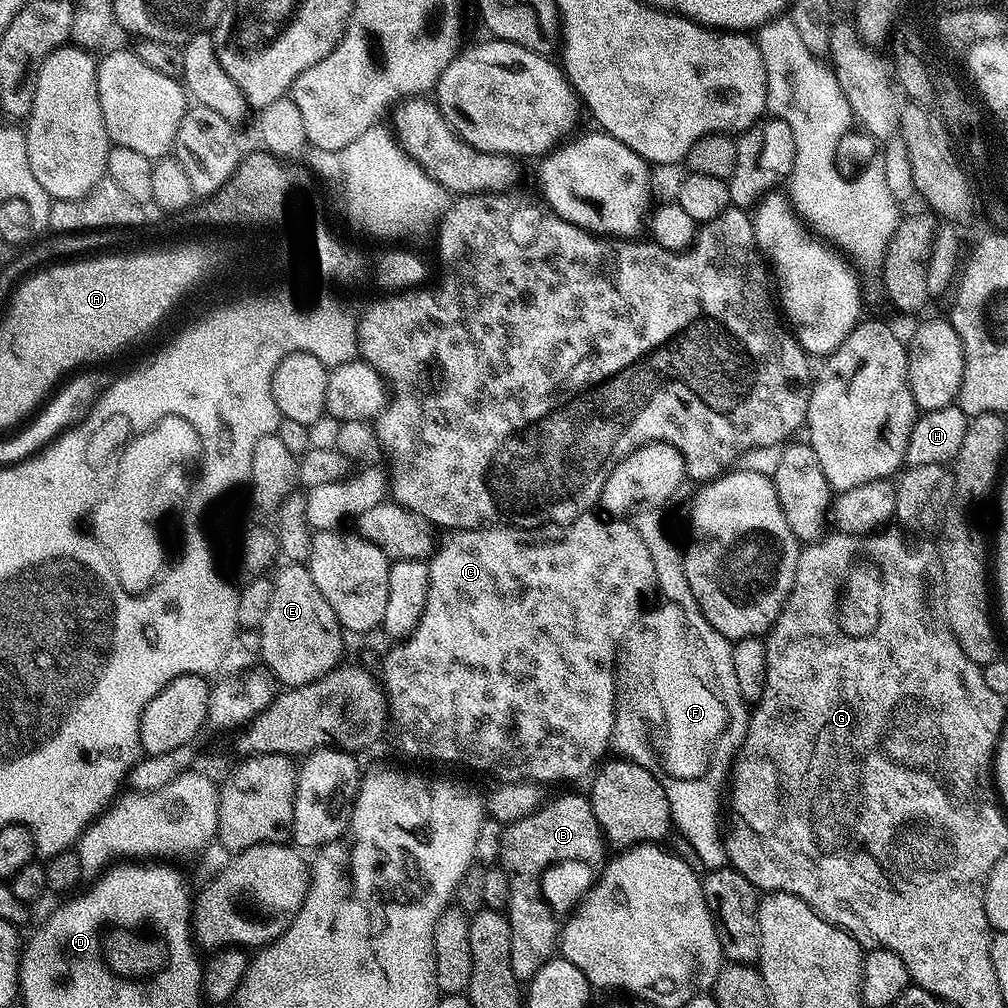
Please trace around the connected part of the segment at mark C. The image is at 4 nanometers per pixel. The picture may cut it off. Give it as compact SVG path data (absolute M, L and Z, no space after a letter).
M589 514L589 515L586 515L586 516L579 516L579 517L578 517L578 518L577 518L577 519L576 519L576 520L575 520L575 521L574 521L574 522L573 522L573 523L572 523L572 524L545 524L545 525L544 525L544 527L543 527L543 528L509 528L509 527L507 527L507 526L497 526L497 527L495 527L495 528L461 528L461 529L459 529L459 530L452 530L452 531L449 531L449 532L448 532L448 533L447 533L447 535L445 535L445 536L448 536L448 537L446 537L446 538L445 538L445 540L444 540L444 541L442 541L442 542L441 542L441 544L440 544L440 541L439 541L439 544L438 544L438 547L437 547L437 548L436 548L436 549L435 549L435 551L433 551L433 553L432 553L432 555L431 555L431 557L430 557L430 559L429 559L429 560L428 560L428 569L429 569L429 570L430 570L430 586L429 586L429 587L428 587L428 593L427 593L427 594L426 594L426 610L422 610L422 618L421 618L421 619L420 619L420 621L419 621L419 622L418 622L418 626L417 626L417 627L416 627L416 629L415 629L415 630L414 630L414 631L412 631L412 632L411 632L411 633L410 633L410 634L409 634L409 636L408 636L408 637L406 637L406 639L405 639L405 640L404 640L404 641L403 641L403 642L396 642L396 643L393 643L393 644L396 644L396 645L394 645L394 646L393 646L393 648L392 648L392 649L390 649L390 650L389 650L389 652L388 652L388 653L387 653L387 651L385 651L385 652L384 652L384 653L383 653L383 656L382 656L382 671L383 671L383 670L384 670L384 680L383 680L383 678L382 678L382 689L383 689L383 693L384 693L384 695L385 695L385 696L386 696L386 697L387 697L387 723L388 723L388 724L389 724L389 725L390 725L390 730L391 730L391 726L392 726L392 736L393 736L393 738L394 738L394 739L396 739L396 744L397 744L397 746L398 746L398 747L400 747L400 748L401 748L401 750L402 750L402 751L404 751L404 752L405 752L405 754L406 754L406 755L408 755L408 756L409 756L409 758L410 758L410 759L412 759L412 760L433 760L433 762L434 762L434 763L436 763L436 764L461 764L461 766L462 766L462 767L464 767L464 768L473 768L473 770L474 770L474 771L476 771L476 772L485 772L485 774L486 774L486 775L488 775L488 776L493 776L493 778L494 778L494 779L493 779L493 781L496 781L496 782L499 782L499 783L502 783L502 784L523 784L523 783L525 783L525 782L531 782L531 783L534 783L534 784L538 784L538 785L541 785L541 786L547 786L547 784L548 784L548 783L550 783L550 782L551 782L551 780L576 780L576 779L578 779L578 778L579 778L579 776L584 776L584 775L586 775L586 776L585 776L585 777L587 777L587 776L588 776L588 775L589 775L589 773L591 773L591 772L592 772L592 771L593 771L593 769L595 769L595 768L596 768L596 767L597 767L597 765L599 765L599 764L600 764L600 763L601 763L601 761L603 761L603 760L604 760L604 759L605 759L605 756L606 756L606 753L604 753L604 751L606 751L606 750L607 750L607 751L609 751L609 748L610 748L610 745L611 745L611 743L612 743L612 727L613 727L613 726L614 726L614 718L615 718L615 717L616 717L616 709L617 709L617 702L616 702L616 653L617 653L617 652L619 652L619 650L620 650L620 646L621 646L621 644L623 644L623 643L624 643L624 635L625 635L625 634L626 634L626 630L630 630L630 626L634 626L634 622L635 622L635 621L636 621L636 620L639 620L639 619L640 619L640 617L641 617L641 615L642 615L642 609L643 609L643 608L644 608L644 607L645 607L645 604L644 604L644 599L646 599L646 598L647 598L647 596L648 596L648 595L650 595L650 594L651 594L651 592L654 592L654 589L655 589L655 588L656 588L656 575L655 575L655 574L654 574L654 558L650 558L650 549L649 549L649 547L647 547L647 546L646 546L646 542L644 542L644 541L643 541L643 540L642 540L642 534L640 534L640 533L639 533L639 532L638 532L638 530L637 530L637 529L636 529L636 526L635 526L635 523L632 523L632 522L629 522L629 521L628 521L628 520L627 520L627 519L624 519L624 518L608 518L608 519L604 519L604 520L599 520L599 518L598 518L598 517L596 517L596 514Z

